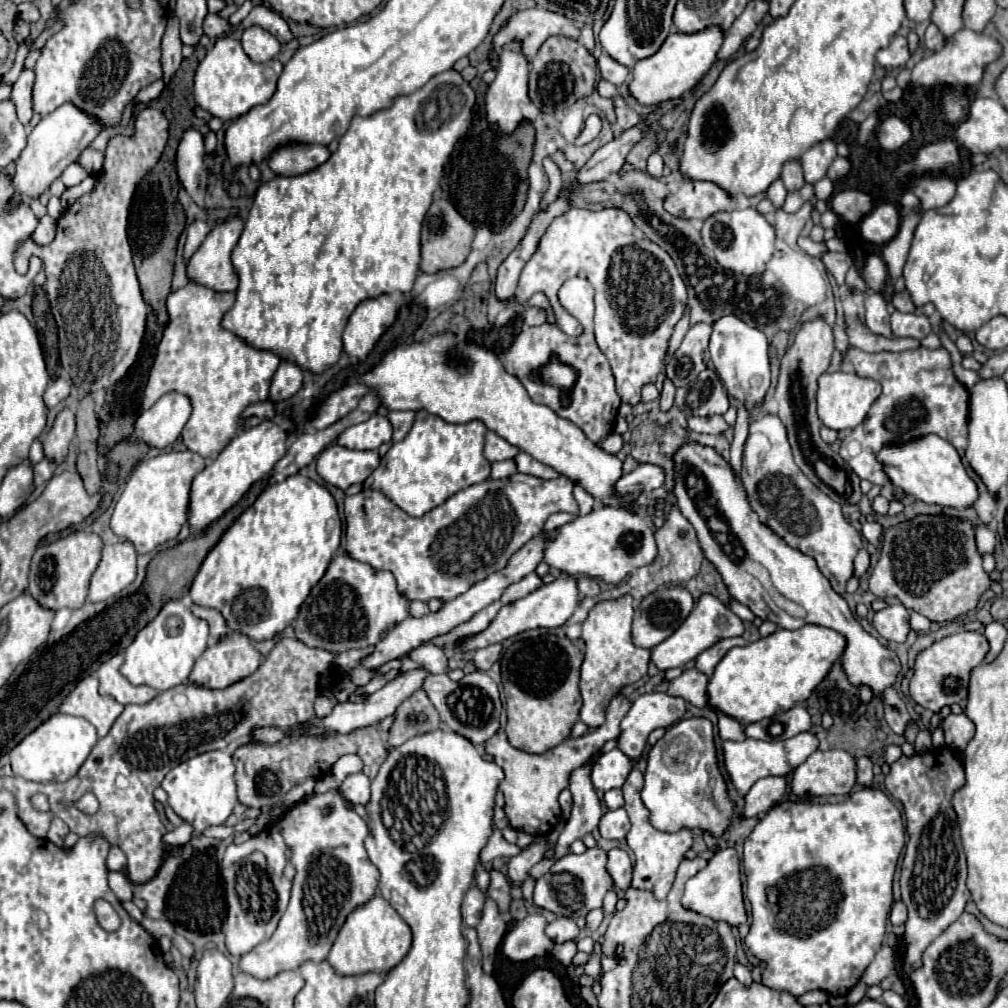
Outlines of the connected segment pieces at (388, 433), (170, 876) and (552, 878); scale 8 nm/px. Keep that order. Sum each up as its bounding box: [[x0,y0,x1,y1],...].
[[338,412,392,450],[134,844,192,918],[534,846,614,918]]

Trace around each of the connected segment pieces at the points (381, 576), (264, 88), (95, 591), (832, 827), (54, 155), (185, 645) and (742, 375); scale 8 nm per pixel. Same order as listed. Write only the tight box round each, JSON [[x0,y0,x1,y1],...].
[[292,554,408,654],[192,36,282,122],[88,542,136,602],[744,788,904,996],[14,102,102,200],[122,600,208,692],[710,316,770,408]]

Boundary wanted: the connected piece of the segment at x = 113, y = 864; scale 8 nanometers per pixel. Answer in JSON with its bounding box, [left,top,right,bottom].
[108,846,126,872]

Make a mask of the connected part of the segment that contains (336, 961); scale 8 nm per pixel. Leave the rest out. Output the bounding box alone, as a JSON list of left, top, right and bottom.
[328,894,410,974]

